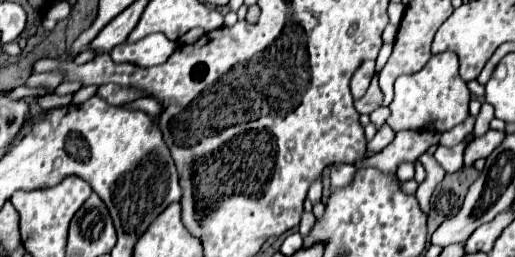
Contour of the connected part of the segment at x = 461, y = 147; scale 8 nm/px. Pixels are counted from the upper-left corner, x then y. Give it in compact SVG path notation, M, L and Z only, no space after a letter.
M462 141L456 147L445 147L439 145L434 153L436 161L442 165L446 173L456 173L463 167L463 153L466 148L466 141Z

